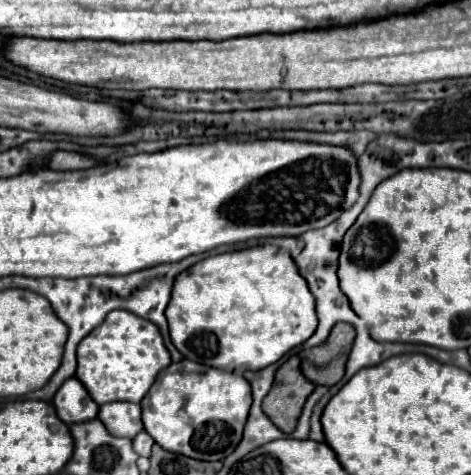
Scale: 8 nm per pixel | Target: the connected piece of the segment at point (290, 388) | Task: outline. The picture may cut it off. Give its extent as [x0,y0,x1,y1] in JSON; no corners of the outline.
[262,356,314,434]

